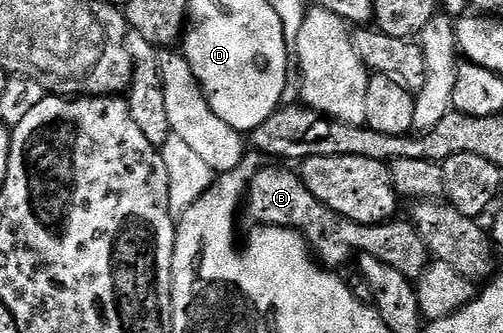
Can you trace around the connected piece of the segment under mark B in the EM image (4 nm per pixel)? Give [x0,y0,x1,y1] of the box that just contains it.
[244,168,432,279]

